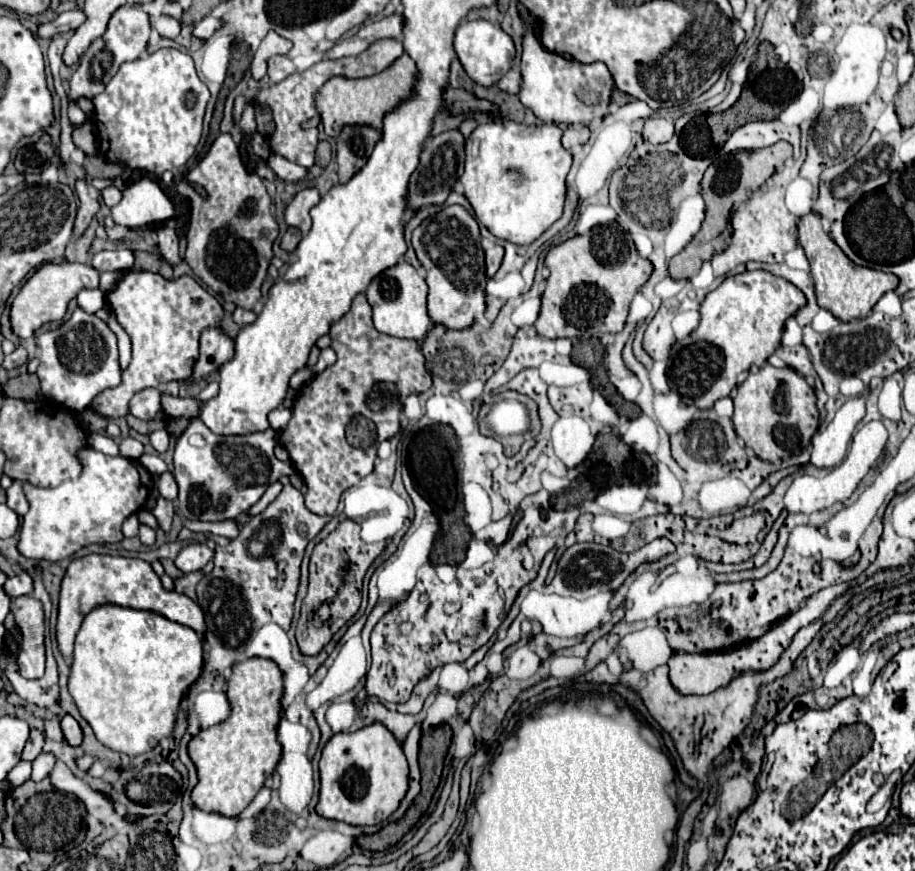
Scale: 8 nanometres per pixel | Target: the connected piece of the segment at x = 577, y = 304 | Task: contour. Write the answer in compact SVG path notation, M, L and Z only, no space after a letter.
M619 224L597 226L589 234L575 236L553 246L545 258L545 266L549 268L549 278L543 292L541 312L535 322L535 330L543 338L591 338L601 332L621 332L627 322L633 296L653 272L651 262L639 256L629 232L625 232Z

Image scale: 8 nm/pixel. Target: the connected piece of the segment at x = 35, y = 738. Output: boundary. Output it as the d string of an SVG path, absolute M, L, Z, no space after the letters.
M33 728L31 734L29 734L29 740L27 740L27 744L25 744L25 750L23 750L23 760L35 760L35 758L41 754L43 742L45 742L43 734Z

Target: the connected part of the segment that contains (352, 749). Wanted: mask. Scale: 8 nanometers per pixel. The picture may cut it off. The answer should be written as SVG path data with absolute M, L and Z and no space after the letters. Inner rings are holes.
M371 724L351 734L335 734L319 760L321 794L317 814L353 826L385 822L407 792L409 766L401 744L383 724Z

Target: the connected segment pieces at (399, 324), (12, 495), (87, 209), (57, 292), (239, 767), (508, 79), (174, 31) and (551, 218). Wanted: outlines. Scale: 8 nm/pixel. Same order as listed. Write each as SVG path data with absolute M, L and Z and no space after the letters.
M401 260L393 268L375 276L365 296L373 308L373 322L379 332L411 340L423 340L427 336L431 328L431 320L427 316L427 284L409 262Z
M15 480L11 484L11 488L7 490L7 506L11 510L15 510L19 516L23 516L27 510L29 510L29 504L27 504L27 498L23 494L23 482L21 480Z
M83 180L77 182L77 196L79 196L79 210L73 226L73 238L81 238L93 220L93 216L100 209L97 190L83 190Z
M49 262L43 264L19 290L19 294L11 302L11 328L19 338L33 336L43 324L61 320L65 316L67 304L73 296L77 296L83 288L99 288L99 272L93 266L71 264L71 262Z
M267 658L237 662L227 682L227 698L231 702L231 716L217 726L201 730L189 742L189 756L199 774L199 784L193 788L191 800L205 812L239 816L281 760L277 724L283 712L283 672Z
M513 66L513 68L499 80L499 88L501 88L503 92L517 94L517 92L519 92L519 86L521 86L521 74L519 74L519 68Z
M151 16L151 26L165 38L177 38L181 32L181 24L169 16Z
M511 120L505 122L489 122L489 124L481 124L473 130L473 134L469 136L467 144L465 144L465 172L461 176L461 182L465 186L465 198L469 200L469 204L475 210L475 220L485 226L493 236L509 240L513 244L531 244L533 240L537 240L553 222L557 222L563 214L563 204L565 204L565 178L569 174L571 168L571 154L561 146L561 134L563 130L555 124L543 124L543 126L525 126L525 124L517 124Z

